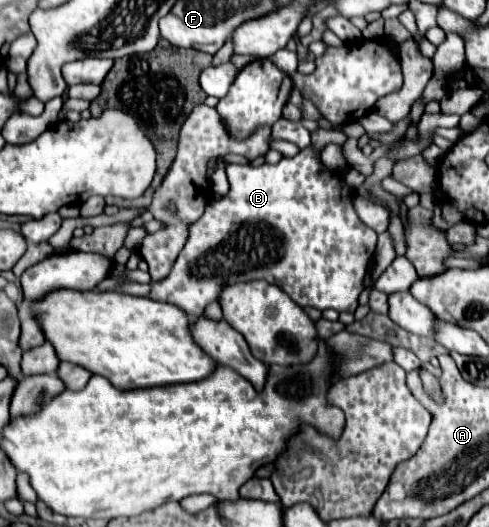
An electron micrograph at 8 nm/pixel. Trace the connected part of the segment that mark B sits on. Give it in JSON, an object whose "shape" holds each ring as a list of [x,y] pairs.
{"shape":[[[307,147],[303,149],[299,155],[295,157],[283,157],[279,163],[275,165],[267,165],[263,163],[261,167],[249,167],[249,165],[227,165],[227,177],[229,177],[229,183],[231,183],[231,189],[225,197],[217,199],[217,201],[209,201],[207,207],[205,207],[205,213],[199,217],[197,223],[191,225],[191,235],[187,239],[187,245],[183,247],[181,255],[177,257],[171,273],[167,279],[159,281],[159,283],[151,283],[153,289],[151,289],[151,299],[155,301],[165,301],[165,303],[171,303],[171,305],[177,305],[179,309],[183,309],[189,317],[199,317],[203,315],[203,309],[211,303],[211,301],[217,301],[219,299],[219,293],[225,285],[233,285],[233,283],[243,283],[243,281],[255,281],[255,279],[265,279],[267,283],[271,285],[277,285],[281,287],[281,291],[285,291],[299,307],[315,307],[315,309],[335,309],[335,311],[347,311],[347,313],[355,313],[357,309],[357,297],[359,293],[363,291],[363,277],[367,273],[367,263],[375,251],[375,245],[377,245],[377,233],[367,227],[359,217],[357,217],[357,211],[351,203],[351,195],[353,195],[353,189],[345,183],[343,175],[337,173],[337,171],[331,171],[327,169],[319,157],[313,155],[313,149]]]}

